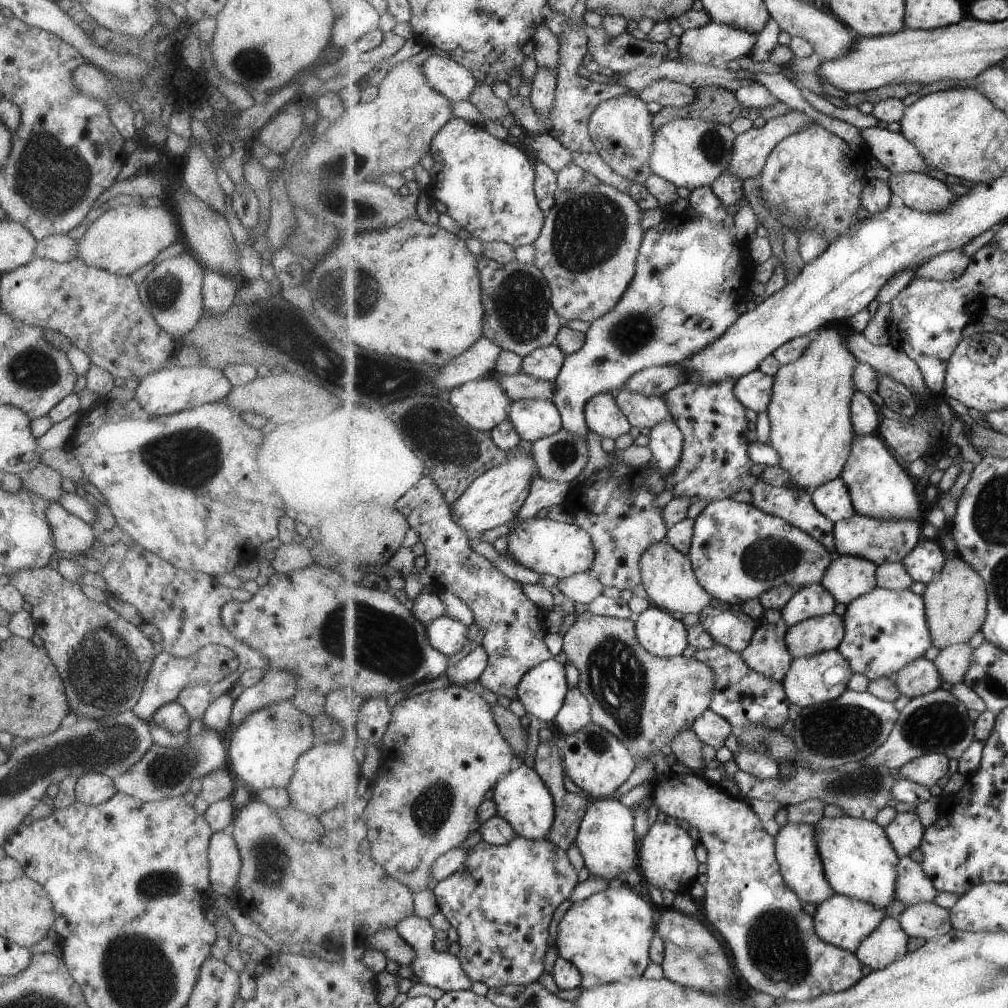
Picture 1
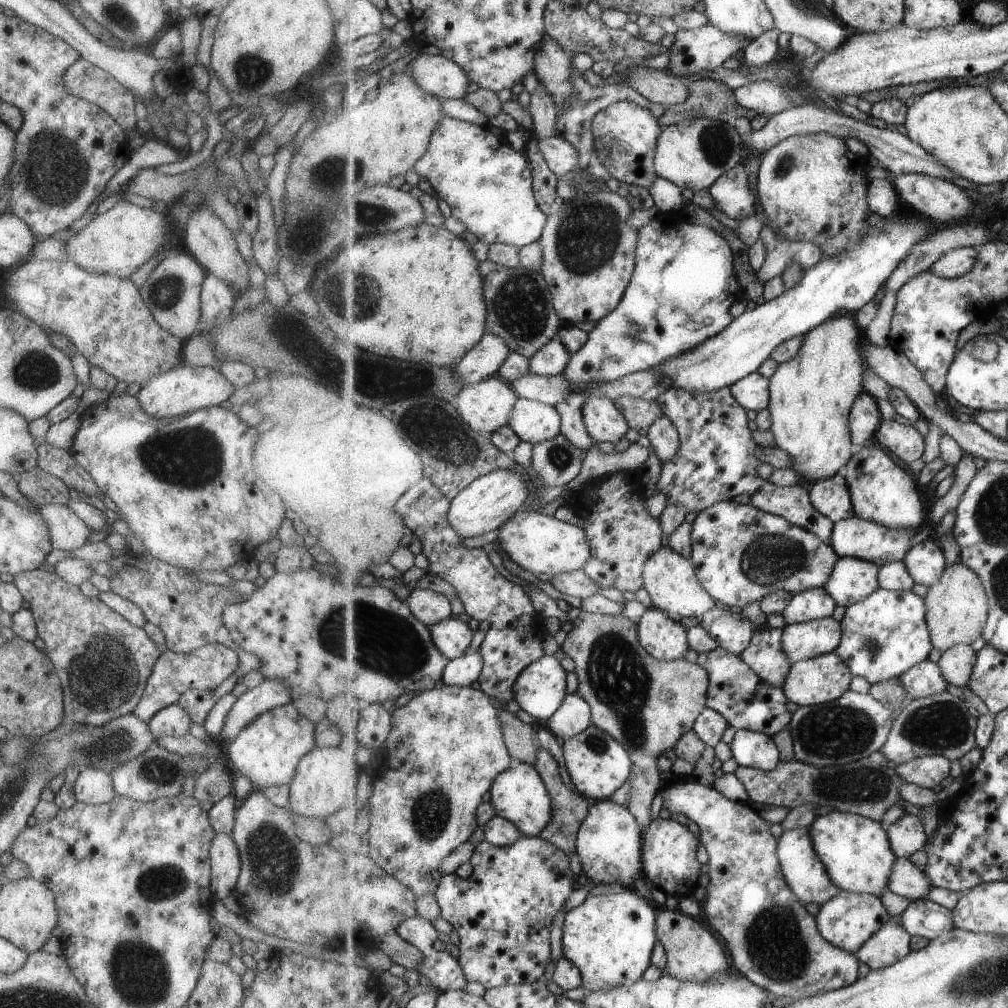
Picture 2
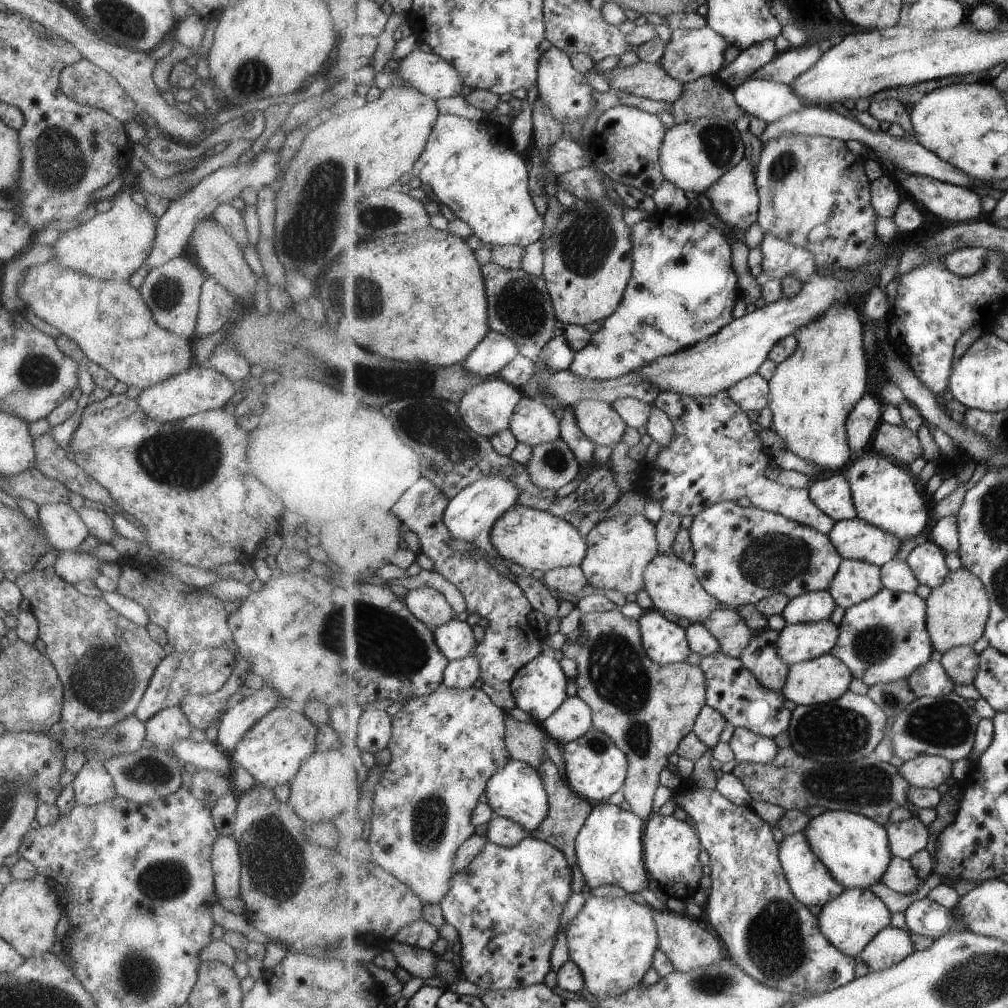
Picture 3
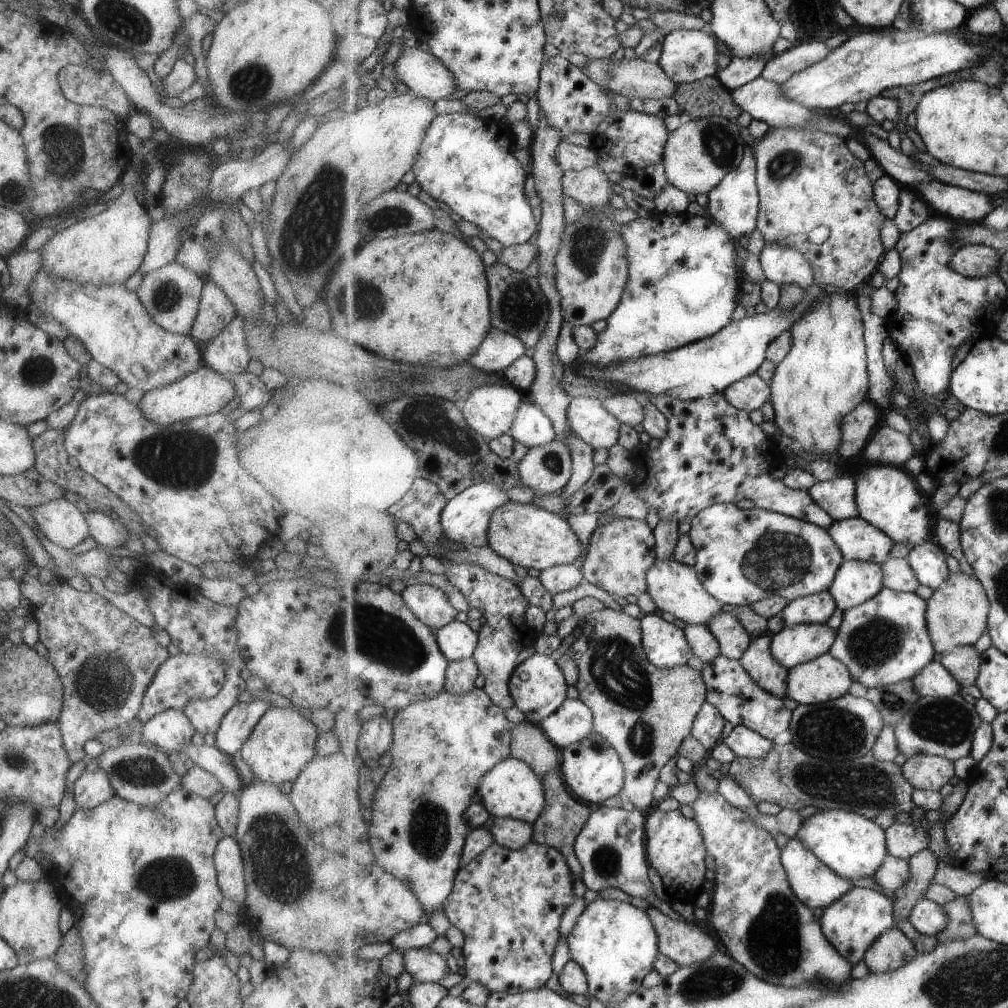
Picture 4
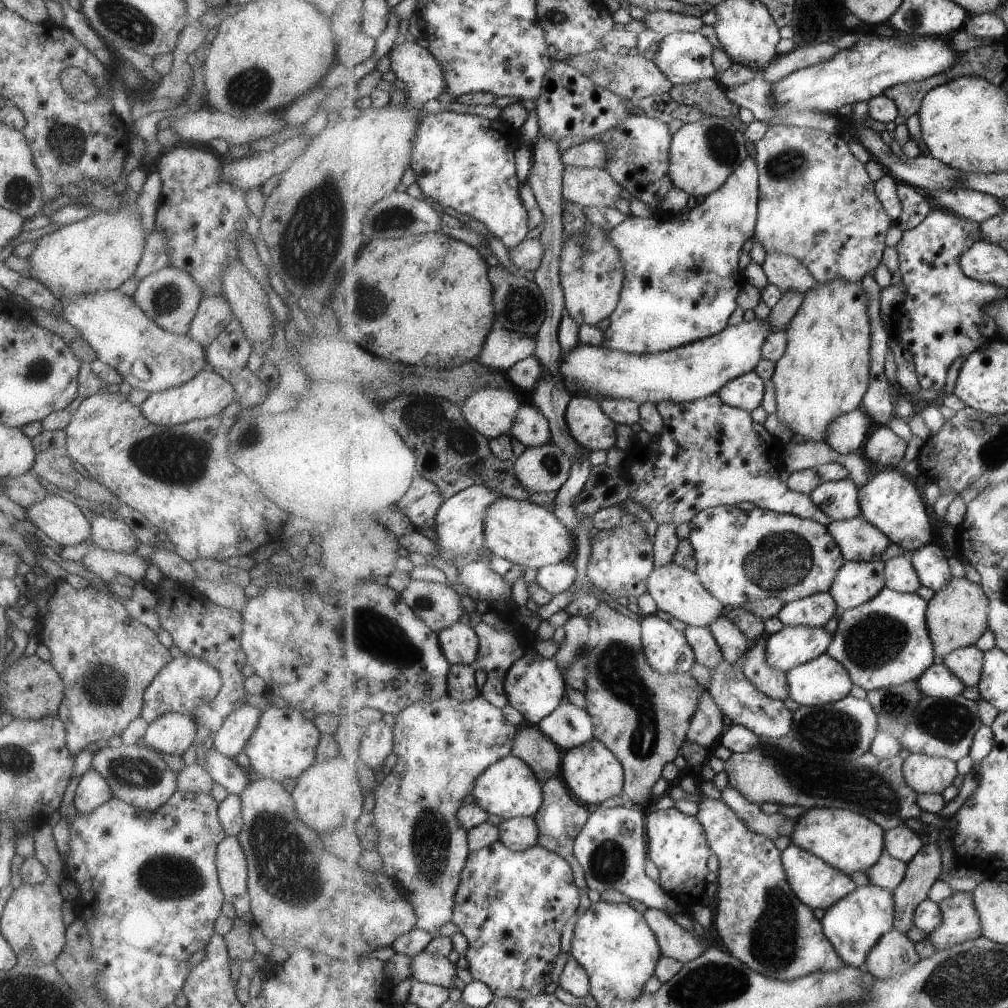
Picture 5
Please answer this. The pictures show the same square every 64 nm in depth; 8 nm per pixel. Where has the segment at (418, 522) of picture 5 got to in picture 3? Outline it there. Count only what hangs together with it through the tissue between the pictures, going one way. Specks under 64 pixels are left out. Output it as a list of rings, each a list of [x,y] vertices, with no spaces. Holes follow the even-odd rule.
[[[421,477],[402,497],[391,512],[401,518],[403,527],[413,530],[419,535],[423,553],[430,557],[434,562],[434,570],[440,573],[446,580],[450,581],[462,593],[467,604],[467,612],[478,614],[480,618],[486,618],[488,626],[485,628],[485,636],[476,646],[474,655],[481,661],[481,681],[482,689],[493,699],[497,706],[508,712],[518,706],[515,695],[513,694],[512,682],[516,674],[520,672],[523,666],[529,664],[534,658],[541,655],[541,647],[545,647],[543,638],[537,635],[537,630],[529,622],[529,614],[533,612],[534,606],[525,596],[525,591],[519,584],[497,572],[487,556],[485,551],[473,547],[469,551],[457,552],[449,544],[453,540],[453,535],[449,532],[449,527],[445,526],[444,516],[448,509],[451,499],[438,487],[436,483],[428,478]]]

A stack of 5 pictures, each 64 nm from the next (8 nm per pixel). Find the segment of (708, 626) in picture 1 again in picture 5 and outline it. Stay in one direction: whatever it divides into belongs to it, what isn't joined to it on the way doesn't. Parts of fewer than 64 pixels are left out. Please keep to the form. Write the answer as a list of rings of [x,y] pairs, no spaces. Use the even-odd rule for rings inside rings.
[[[726,614],[712,624],[710,629],[721,647],[725,660],[733,664],[743,658],[745,652],[751,648],[751,641],[747,635],[741,632],[739,626],[735,626],[735,622],[729,620]]]

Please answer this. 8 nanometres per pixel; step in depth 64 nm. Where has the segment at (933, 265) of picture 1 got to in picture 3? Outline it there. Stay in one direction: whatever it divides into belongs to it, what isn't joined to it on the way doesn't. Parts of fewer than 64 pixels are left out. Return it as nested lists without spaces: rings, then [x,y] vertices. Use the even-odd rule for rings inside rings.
[[[963,247],[950,252],[943,258],[943,264],[949,272],[961,277],[970,277],[979,274],[988,261],[991,249],[983,247]]]

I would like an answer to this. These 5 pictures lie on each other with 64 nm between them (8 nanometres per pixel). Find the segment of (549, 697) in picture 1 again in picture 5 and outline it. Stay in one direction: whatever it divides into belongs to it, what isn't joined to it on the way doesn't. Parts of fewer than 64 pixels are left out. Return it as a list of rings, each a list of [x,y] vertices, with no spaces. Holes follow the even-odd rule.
[[[529,648],[525,656],[517,660],[505,682],[510,704],[533,725],[539,724],[543,718],[559,708],[568,689],[568,681],[557,661],[543,658],[534,648]]]

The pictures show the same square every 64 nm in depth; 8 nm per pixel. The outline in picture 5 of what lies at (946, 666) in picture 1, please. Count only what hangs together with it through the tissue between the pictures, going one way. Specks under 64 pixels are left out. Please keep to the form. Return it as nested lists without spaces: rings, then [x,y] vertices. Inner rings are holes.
[[[976,645],[958,648],[943,659],[947,665],[966,686],[978,686],[983,676],[985,666],[984,652]]]

